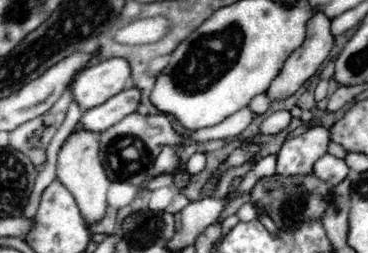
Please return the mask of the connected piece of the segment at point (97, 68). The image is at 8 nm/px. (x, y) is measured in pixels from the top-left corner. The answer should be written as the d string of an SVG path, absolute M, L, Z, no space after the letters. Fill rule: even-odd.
M106 59L86 67L72 83L72 95L80 109L92 109L126 89L130 83L130 65L126 59Z

